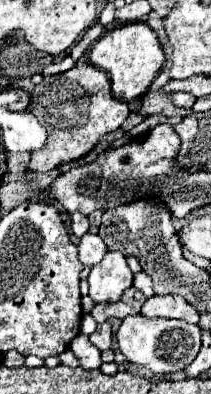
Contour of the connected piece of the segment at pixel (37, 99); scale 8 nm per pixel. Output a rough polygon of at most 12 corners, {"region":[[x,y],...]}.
{"region":[[86,56],[44,76],[30,112],[48,134],[28,170],[84,158],[130,114]]}

